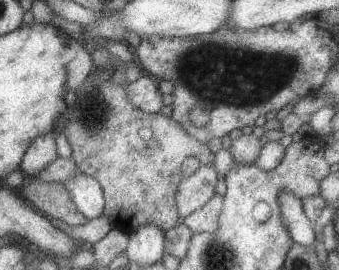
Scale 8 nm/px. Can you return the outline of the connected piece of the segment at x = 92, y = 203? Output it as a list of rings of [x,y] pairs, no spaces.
[[[81,170],[75,171],[73,177],[69,177],[63,187],[71,195],[71,201],[75,203],[79,213],[85,219],[93,219],[103,214],[104,195],[101,185],[93,177],[85,175]]]

